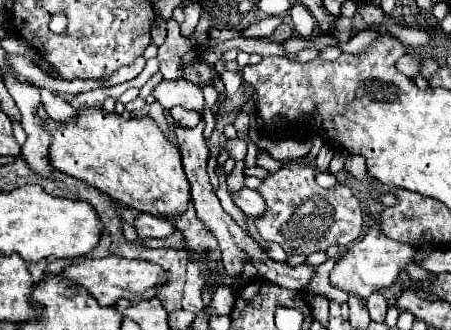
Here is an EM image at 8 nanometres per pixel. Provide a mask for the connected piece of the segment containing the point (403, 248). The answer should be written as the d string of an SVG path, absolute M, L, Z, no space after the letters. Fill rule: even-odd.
M372 216L366 234L354 242L348 252L336 262L334 270L330 272L330 282L332 286L344 290L344 292L354 292L362 298L368 298L372 292L390 288L402 270L406 270L408 264L412 264L412 258L416 254L416 248L410 244L400 244L394 240L388 240L384 232L380 232L380 218Z

